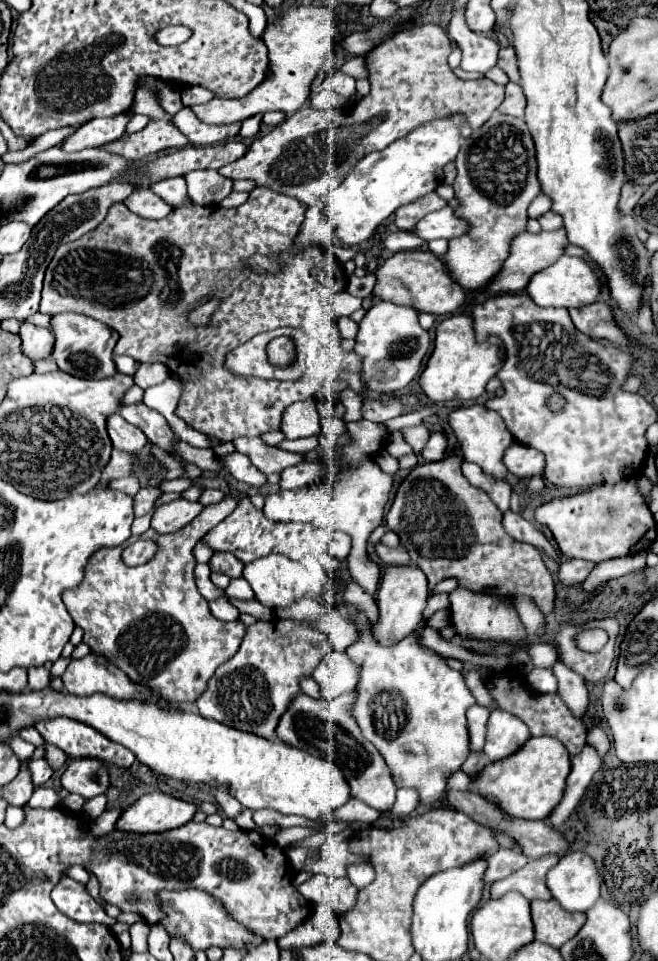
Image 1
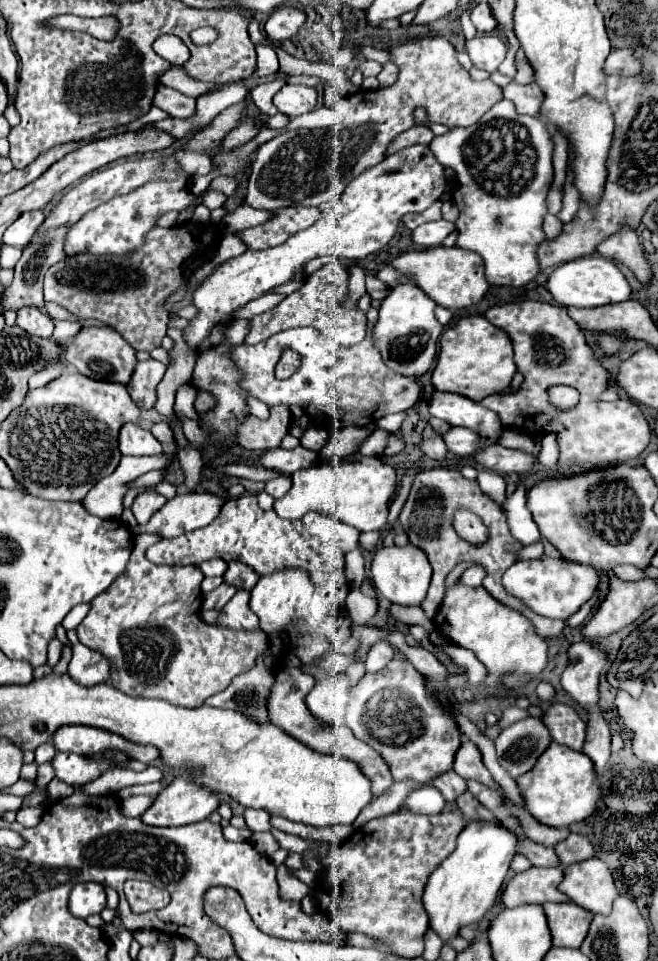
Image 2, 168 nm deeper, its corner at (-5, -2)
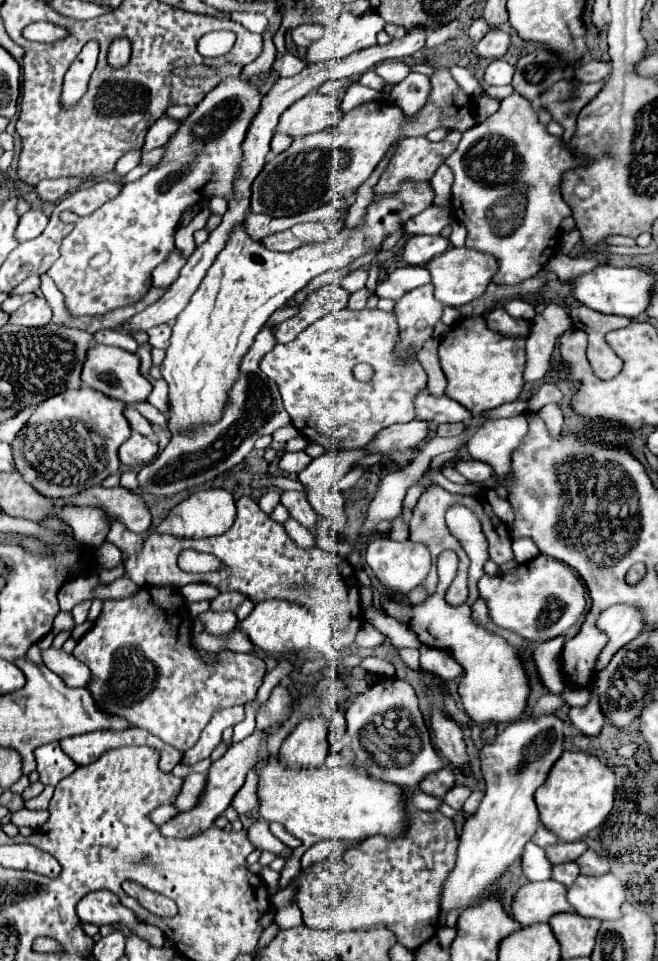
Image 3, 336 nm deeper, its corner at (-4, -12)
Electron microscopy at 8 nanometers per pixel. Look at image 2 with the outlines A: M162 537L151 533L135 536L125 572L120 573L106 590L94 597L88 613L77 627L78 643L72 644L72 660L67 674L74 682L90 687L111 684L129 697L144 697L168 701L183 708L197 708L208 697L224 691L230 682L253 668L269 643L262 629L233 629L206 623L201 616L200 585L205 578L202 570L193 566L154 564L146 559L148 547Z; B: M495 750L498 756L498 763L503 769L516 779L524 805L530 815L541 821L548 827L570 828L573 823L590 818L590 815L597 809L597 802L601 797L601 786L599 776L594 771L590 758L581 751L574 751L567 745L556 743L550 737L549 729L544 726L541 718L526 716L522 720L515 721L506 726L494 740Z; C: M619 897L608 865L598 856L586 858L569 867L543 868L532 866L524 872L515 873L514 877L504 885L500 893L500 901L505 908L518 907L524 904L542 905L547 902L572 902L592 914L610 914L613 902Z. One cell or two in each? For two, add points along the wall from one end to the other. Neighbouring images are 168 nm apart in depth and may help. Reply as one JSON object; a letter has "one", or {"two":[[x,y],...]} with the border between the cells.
{"A":{"two":[[80,642],[89,648],[97,650],[110,664],[110,682]]},"B":{"two":[[553,740],[536,759],[533,766],[516,779]]},"C":{"two":[[563,868],[563,876],[557,887],[569,901]]}}

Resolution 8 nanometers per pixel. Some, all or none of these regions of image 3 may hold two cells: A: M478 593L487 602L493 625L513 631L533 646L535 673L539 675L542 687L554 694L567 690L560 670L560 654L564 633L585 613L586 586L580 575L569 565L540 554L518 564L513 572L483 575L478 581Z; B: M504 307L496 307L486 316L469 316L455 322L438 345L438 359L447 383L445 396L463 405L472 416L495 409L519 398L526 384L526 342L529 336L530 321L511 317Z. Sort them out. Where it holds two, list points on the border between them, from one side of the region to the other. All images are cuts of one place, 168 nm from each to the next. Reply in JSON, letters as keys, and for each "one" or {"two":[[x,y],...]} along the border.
{"A":{"two":[[562,636],[554,636],[549,640],[532,645]]},"B":{"two":[[486,316],[485,319],[490,328],[503,334],[526,337]]}}

